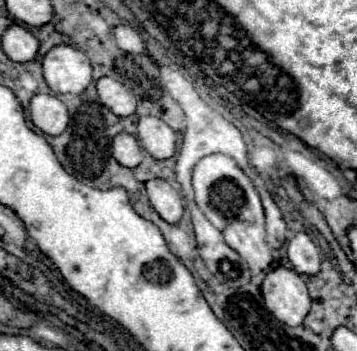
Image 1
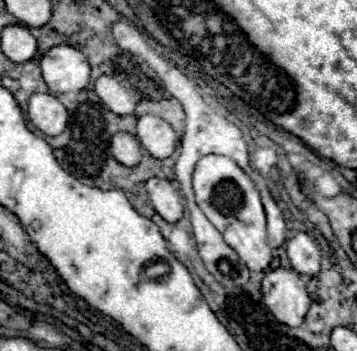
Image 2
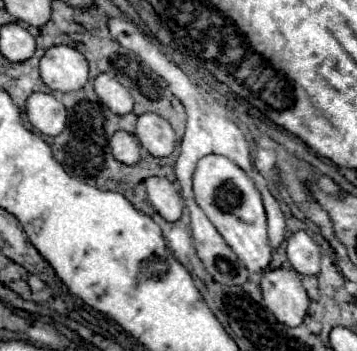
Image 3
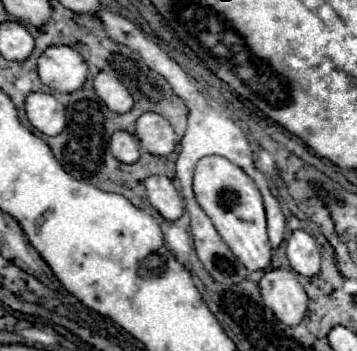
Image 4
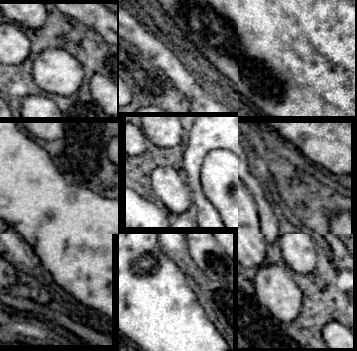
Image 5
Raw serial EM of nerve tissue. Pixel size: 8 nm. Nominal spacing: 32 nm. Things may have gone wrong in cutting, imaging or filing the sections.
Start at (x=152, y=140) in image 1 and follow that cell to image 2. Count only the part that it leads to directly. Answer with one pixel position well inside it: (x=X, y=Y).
(x=159, y=139)

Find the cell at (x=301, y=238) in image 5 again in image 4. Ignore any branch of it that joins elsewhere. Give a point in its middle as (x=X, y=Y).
(x=304, y=259)

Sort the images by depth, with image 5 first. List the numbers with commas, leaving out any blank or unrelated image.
5, 4, 3, 2, 1

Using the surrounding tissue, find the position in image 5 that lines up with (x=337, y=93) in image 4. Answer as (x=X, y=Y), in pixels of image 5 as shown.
(x=335, y=91)

